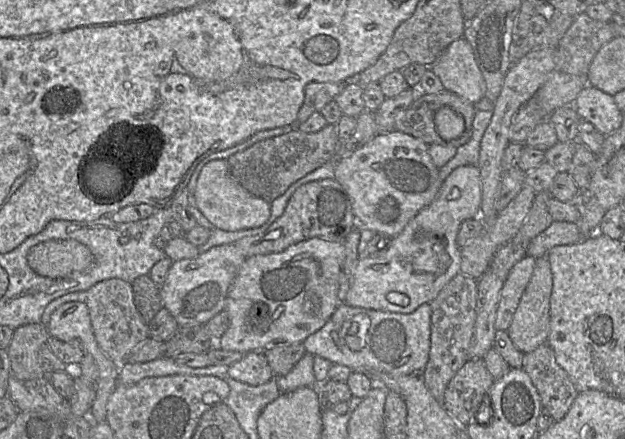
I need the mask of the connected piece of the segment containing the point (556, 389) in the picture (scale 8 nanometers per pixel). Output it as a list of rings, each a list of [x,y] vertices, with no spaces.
[[[545,343],[526,353],[523,369],[536,387],[542,407],[549,411],[555,421],[562,420],[578,392],[566,371],[557,363],[552,348]]]

